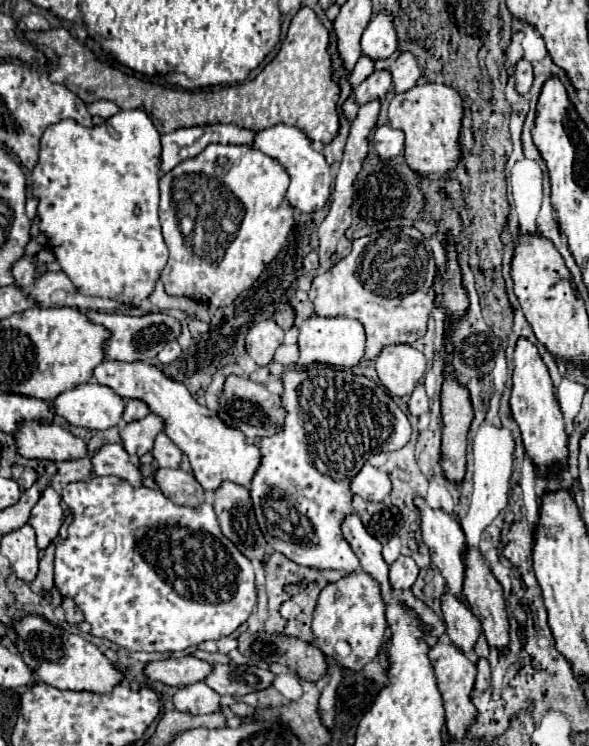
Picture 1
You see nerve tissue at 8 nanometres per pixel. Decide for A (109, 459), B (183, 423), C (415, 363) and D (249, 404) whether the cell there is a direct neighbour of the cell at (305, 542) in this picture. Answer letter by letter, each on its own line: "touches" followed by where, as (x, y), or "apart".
A: apart
B: touches (259, 464)
C: touches (386, 390)
D: touches (283, 422)

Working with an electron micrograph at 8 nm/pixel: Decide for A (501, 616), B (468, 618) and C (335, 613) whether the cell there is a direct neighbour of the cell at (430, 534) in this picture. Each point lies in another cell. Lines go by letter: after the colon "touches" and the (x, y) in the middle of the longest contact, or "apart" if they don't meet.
A: touches (464, 574)
B: touches (455, 597)
C: apart

